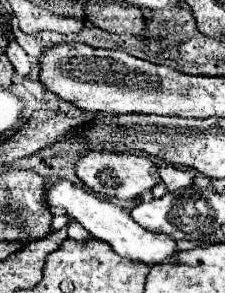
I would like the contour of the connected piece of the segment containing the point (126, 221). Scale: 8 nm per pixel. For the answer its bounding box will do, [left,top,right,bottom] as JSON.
[47,180,179,266]

